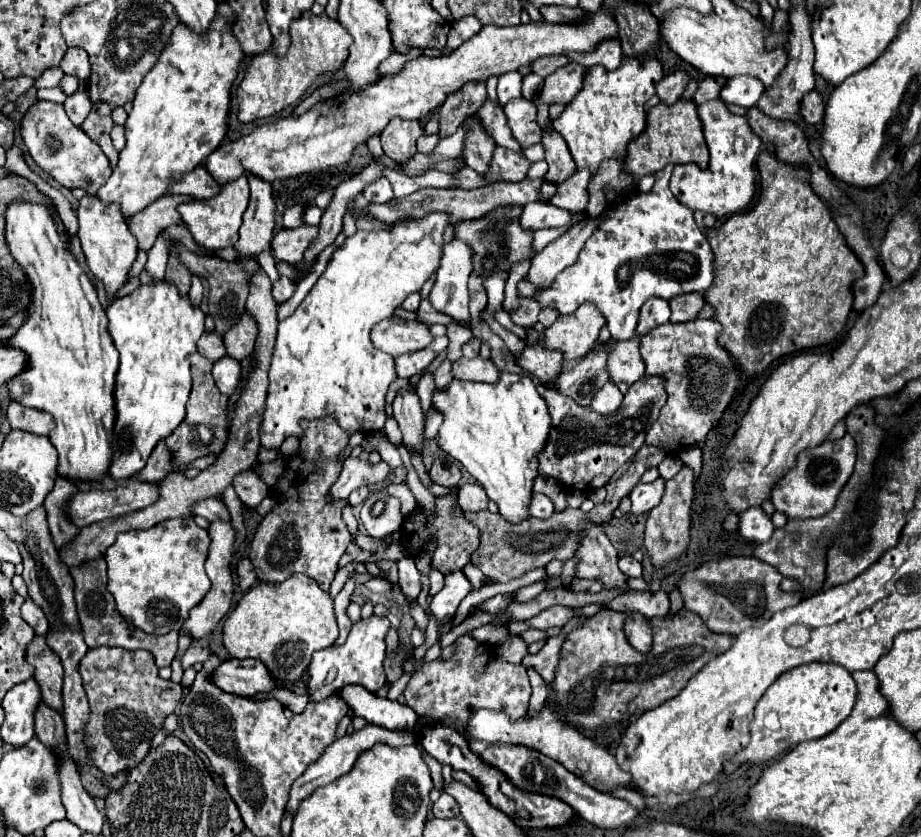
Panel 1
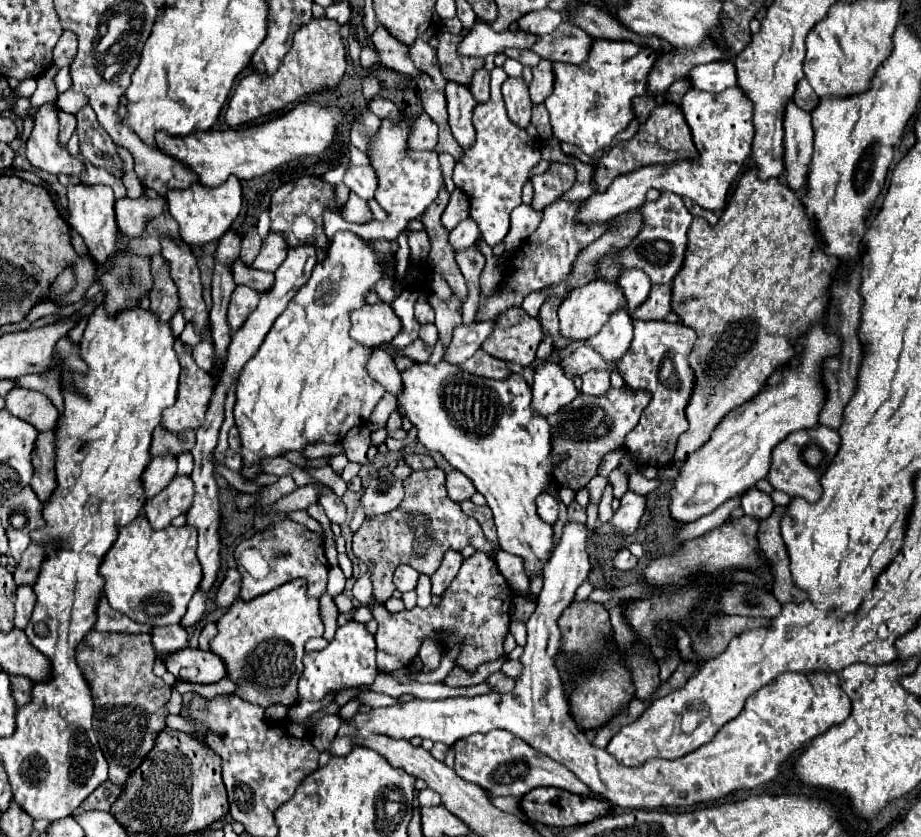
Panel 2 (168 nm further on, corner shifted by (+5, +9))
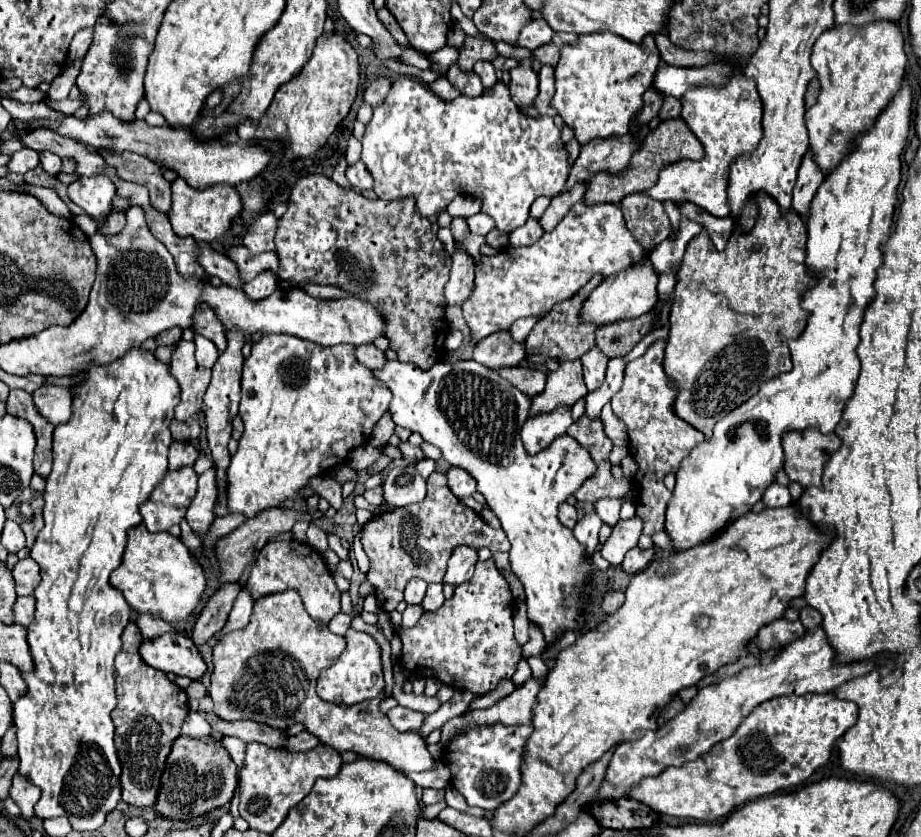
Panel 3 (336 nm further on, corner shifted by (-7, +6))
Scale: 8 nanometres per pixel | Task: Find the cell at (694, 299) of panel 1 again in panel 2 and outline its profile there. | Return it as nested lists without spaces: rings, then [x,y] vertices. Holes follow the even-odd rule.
[[[653,284],[647,300],[639,308],[629,310],[629,316],[631,320],[663,320],[669,312],[671,312],[671,284]]]

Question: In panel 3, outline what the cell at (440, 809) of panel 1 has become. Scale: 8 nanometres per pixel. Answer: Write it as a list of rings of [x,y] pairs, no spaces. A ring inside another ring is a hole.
[[[425,789],[423,791],[423,805],[433,805],[433,803],[439,803],[445,799],[445,789]]]

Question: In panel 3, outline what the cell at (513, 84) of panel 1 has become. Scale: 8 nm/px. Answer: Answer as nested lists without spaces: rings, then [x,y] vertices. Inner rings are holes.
[[[401,77],[397,81],[393,81],[393,87],[387,95],[387,101],[381,105],[381,107],[375,107],[373,109],[373,119],[371,123],[367,125],[365,129],[365,135],[363,135],[363,153],[361,153],[361,161],[367,165],[367,169],[371,169],[371,175],[375,179],[375,185],[379,185],[381,191],[385,191],[385,197],[413,197],[417,201],[415,209],[419,215],[423,215],[425,219],[431,217],[431,215],[439,215],[453,199],[455,195],[459,193],[469,193],[477,199],[481,199],[481,211],[487,213],[493,221],[495,221],[495,229],[499,229],[501,233],[511,233],[515,231],[517,227],[521,227],[527,219],[529,219],[529,207],[531,203],[541,197],[541,195],[547,195],[547,197],[555,197],[563,191],[565,183],[567,183],[567,175],[569,175],[569,163],[567,163],[567,149],[565,149],[565,143],[561,141],[561,131],[555,127],[553,119],[551,117],[539,117],[539,119],[533,119],[529,115],[523,115],[523,111],[513,103],[511,99],[511,93],[509,93],[509,87],[503,83],[503,81],[497,81],[495,87],[491,87],[489,91],[485,91],[483,95],[471,99],[471,97],[465,97],[465,95],[459,95],[457,99],[453,101],[443,101],[439,99],[435,93],[429,91],[427,85],[415,81],[415,79],[407,79],[407,77]]]

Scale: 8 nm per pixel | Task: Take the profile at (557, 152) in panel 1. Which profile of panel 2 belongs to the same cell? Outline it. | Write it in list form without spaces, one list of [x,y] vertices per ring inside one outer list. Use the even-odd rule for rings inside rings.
[[[553,162],[545,174],[533,176],[531,182],[535,188],[531,206],[535,206],[535,210],[545,210],[575,184],[575,168],[571,164]]]

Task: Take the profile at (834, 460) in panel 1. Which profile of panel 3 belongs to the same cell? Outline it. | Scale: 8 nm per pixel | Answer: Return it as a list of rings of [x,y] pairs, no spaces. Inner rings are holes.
[[[817,429],[791,431],[783,435],[785,473],[801,487],[821,487],[821,473],[831,455],[841,447],[835,433],[823,435]]]

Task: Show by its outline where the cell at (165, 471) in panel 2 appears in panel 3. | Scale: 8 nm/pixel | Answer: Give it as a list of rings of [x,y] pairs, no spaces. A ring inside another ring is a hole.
[[[173,443],[169,447],[169,471],[181,469],[181,467],[193,467],[199,455],[201,453],[193,443]]]

